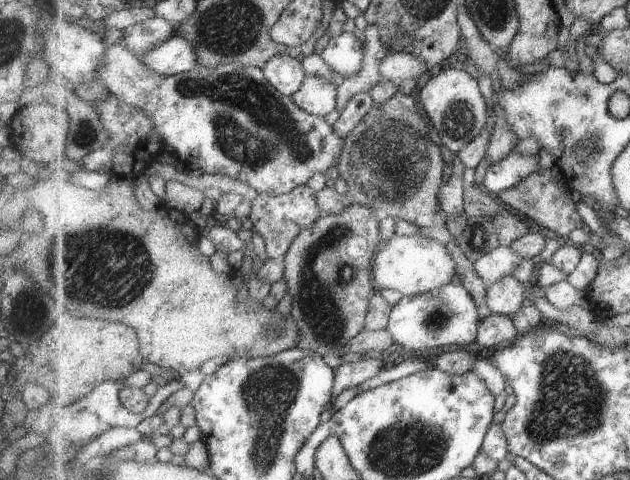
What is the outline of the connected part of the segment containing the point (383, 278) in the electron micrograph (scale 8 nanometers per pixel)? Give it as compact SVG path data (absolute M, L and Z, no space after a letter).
M396 234L384 241L373 263L373 275L378 290L393 290L402 296L422 294L458 281L457 266L448 249L442 243L421 235Z

